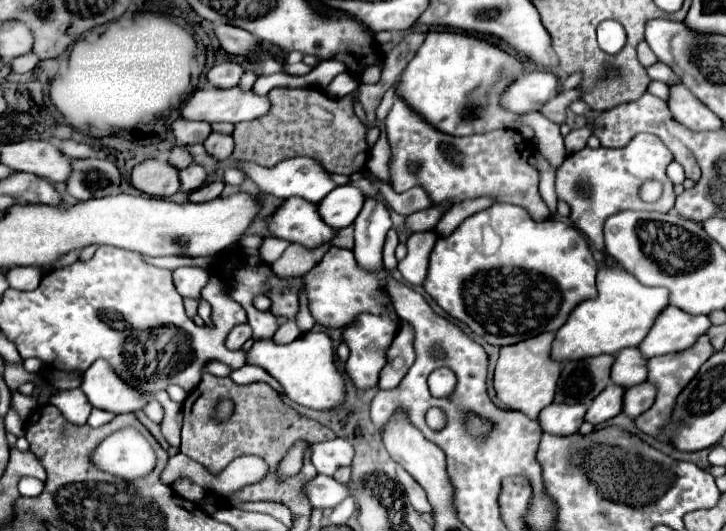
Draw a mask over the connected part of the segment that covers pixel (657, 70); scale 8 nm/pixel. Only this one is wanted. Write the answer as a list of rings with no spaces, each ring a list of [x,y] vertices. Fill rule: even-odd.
[[[656,62],[654,66],[650,66],[650,68],[646,70],[646,74],[648,74],[650,80],[660,80],[660,82],[666,82],[666,84],[678,82],[676,76],[674,76],[674,72],[672,72],[666,64],[660,64],[660,62]]]

